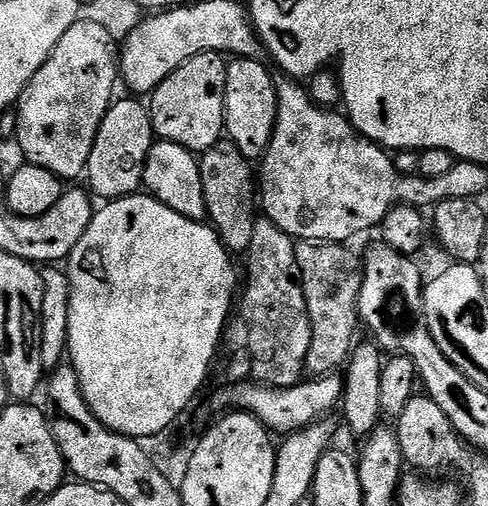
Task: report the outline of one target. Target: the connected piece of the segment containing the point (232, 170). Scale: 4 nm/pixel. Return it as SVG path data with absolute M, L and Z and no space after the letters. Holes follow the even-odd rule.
M217 147L201 154L199 164L207 205L207 216L220 234L220 241L233 254L247 252L258 220L258 199L251 162L234 147ZM257 213L257 214L256 214ZM236 252L236 253L235 253Z

